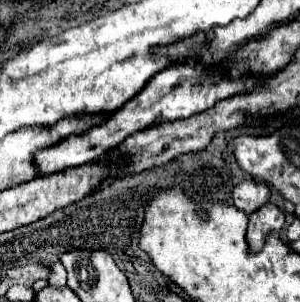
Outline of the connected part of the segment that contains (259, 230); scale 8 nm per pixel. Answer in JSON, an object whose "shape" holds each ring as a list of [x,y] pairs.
{"shape":[[[272,203],[260,207],[254,215],[250,215],[248,235],[246,235],[250,253],[258,253],[262,249],[266,237],[278,233],[282,229],[282,225],[284,225],[284,213]]]}

